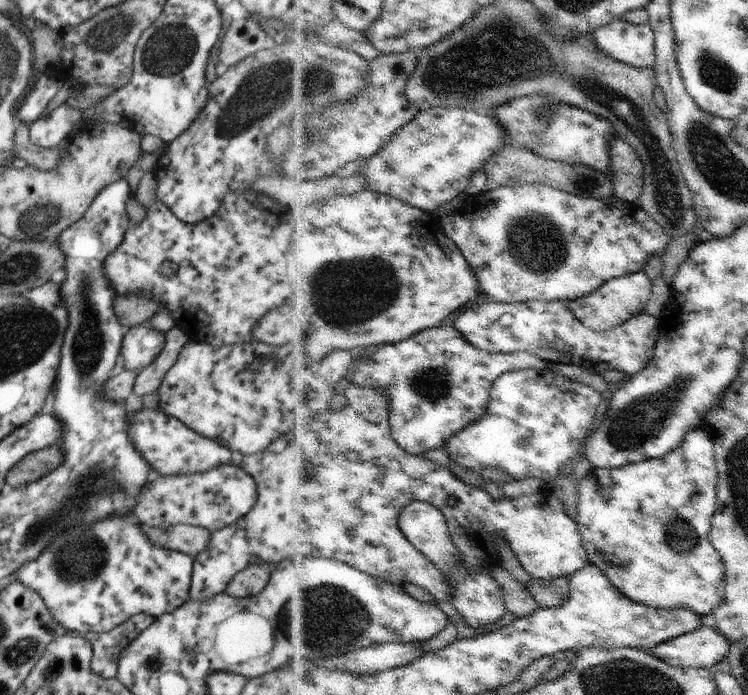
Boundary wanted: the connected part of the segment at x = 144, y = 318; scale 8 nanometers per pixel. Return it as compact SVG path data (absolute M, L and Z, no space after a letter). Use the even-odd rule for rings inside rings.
M130 295L114 298L113 309L122 330L126 331L130 327L149 323L154 314L161 310L161 305L143 295Z

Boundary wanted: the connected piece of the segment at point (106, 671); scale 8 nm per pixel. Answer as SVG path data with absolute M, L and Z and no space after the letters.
M140 613L108 632L97 634L93 638L96 673L105 679L116 677L121 650L154 621L153 616Z

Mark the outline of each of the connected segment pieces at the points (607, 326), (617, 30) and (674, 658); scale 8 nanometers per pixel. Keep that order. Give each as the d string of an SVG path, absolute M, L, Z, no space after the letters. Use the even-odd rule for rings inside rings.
M640 271L609 280L602 288L591 295L568 302L568 304L585 325L595 331L604 332L614 330L626 324L635 316L642 314L650 304L652 293L652 277L646 271Z
M614 19L595 32L599 49L638 68L654 68L657 63L657 36L648 22L636 25Z
M712 620L698 630L661 644L652 653L682 668L710 669L731 655L731 638Z

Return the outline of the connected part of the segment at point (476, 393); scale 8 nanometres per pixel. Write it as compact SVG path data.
M440 325L423 330L405 341L383 345L357 369L352 382L363 387L382 387L389 392L393 408L393 437L408 449L408 452L422 456L430 451L444 449L456 435L487 418L491 412L492 389L502 375L514 369L548 369L551 363L532 351L486 352L472 344L455 325Z

